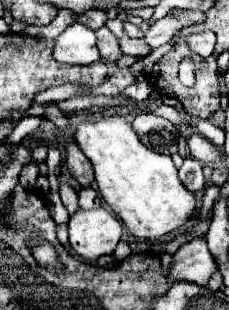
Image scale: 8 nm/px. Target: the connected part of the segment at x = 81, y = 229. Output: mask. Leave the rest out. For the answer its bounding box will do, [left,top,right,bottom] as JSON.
[68,207,122,261]

